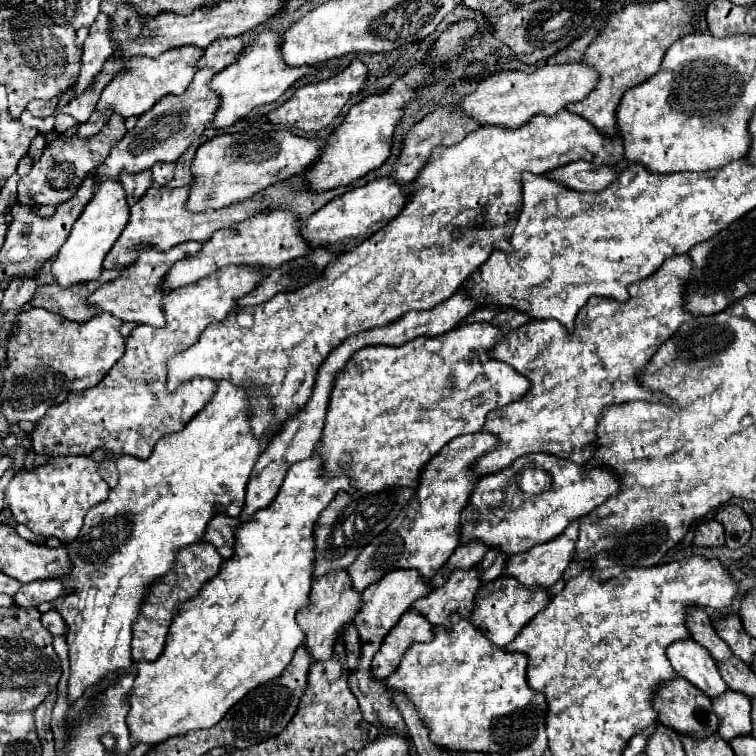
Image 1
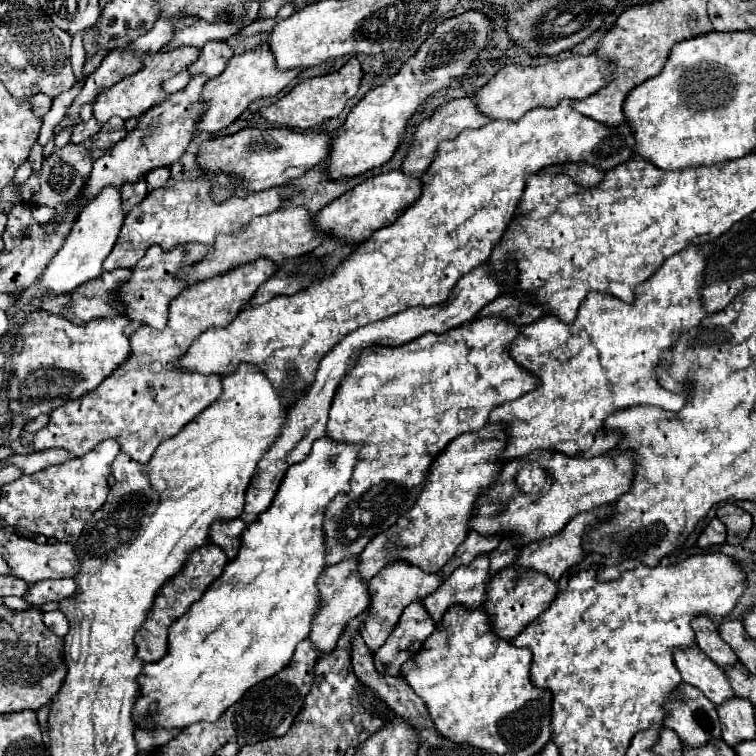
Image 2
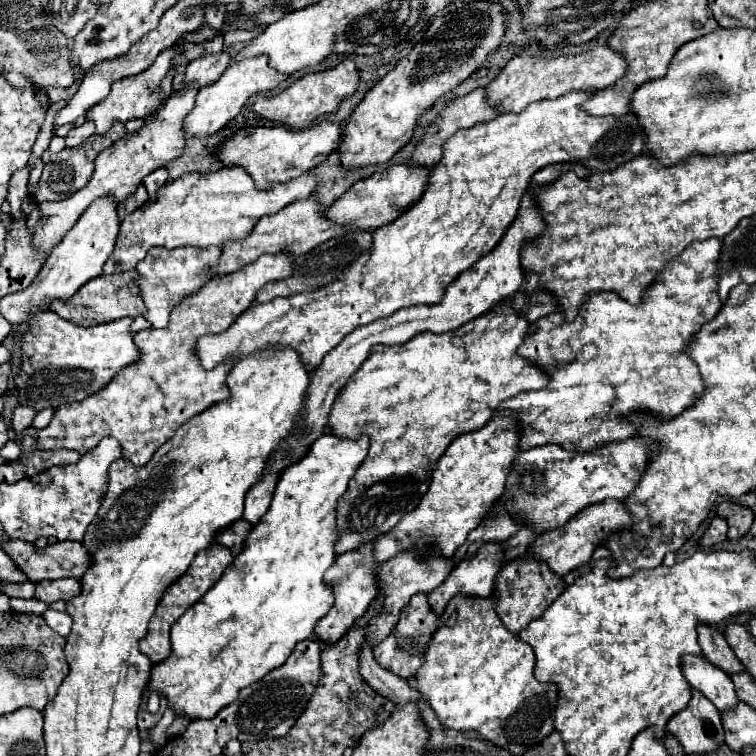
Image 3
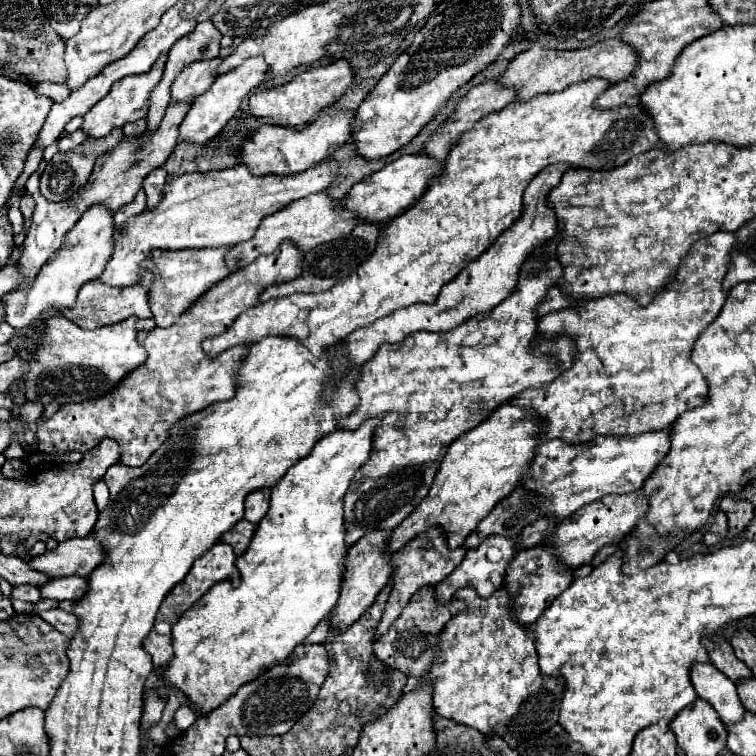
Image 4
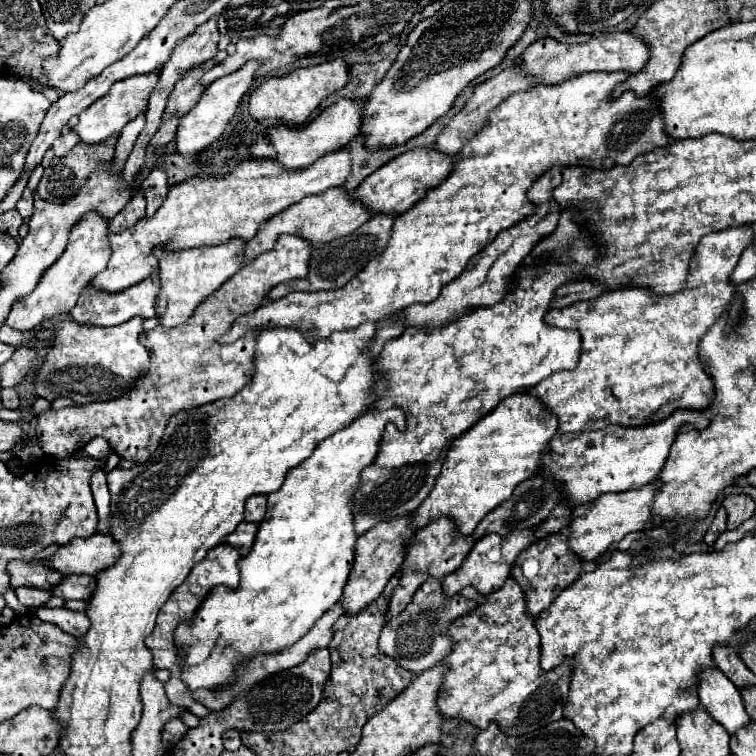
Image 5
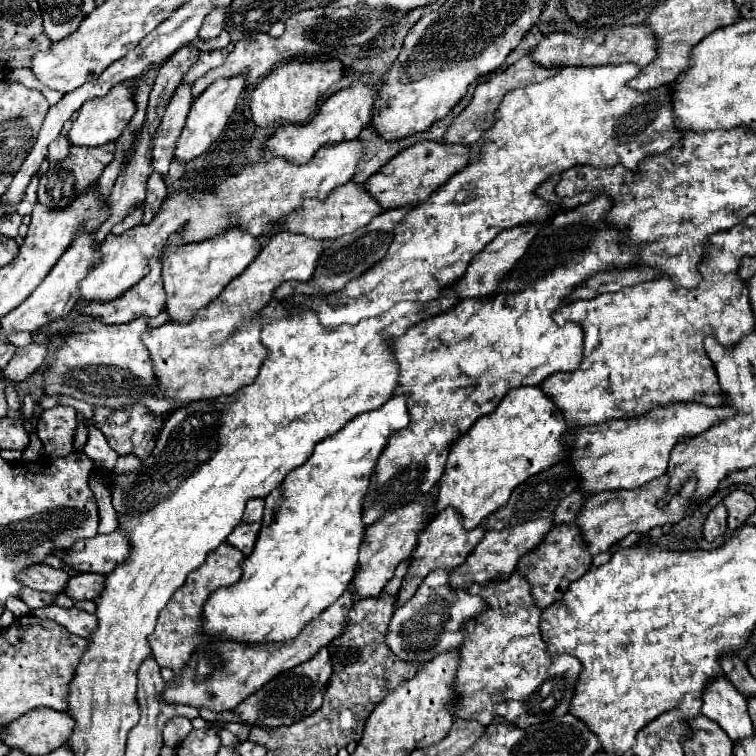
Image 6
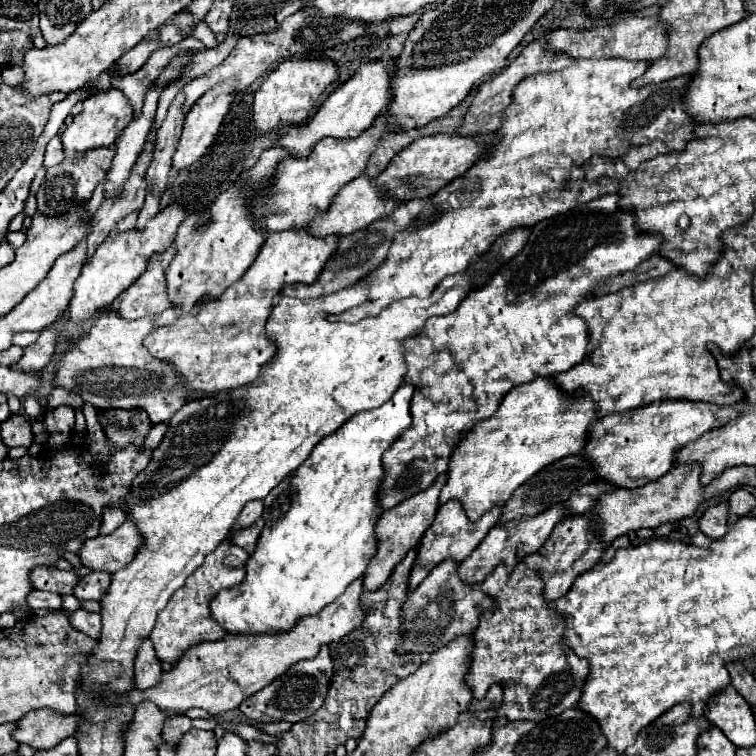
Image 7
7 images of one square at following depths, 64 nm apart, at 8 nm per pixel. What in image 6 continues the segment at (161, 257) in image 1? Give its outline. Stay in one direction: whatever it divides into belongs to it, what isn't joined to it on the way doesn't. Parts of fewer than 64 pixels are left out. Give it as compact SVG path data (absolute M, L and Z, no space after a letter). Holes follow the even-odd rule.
M240 226L228 228L208 240L180 244L176 250L166 250L162 256L162 280L166 290L166 312L176 322L186 322L196 316L198 310L206 308L212 300L220 296L220 292L238 278L246 266L258 256L262 248L262 240L258 236L248 234Z

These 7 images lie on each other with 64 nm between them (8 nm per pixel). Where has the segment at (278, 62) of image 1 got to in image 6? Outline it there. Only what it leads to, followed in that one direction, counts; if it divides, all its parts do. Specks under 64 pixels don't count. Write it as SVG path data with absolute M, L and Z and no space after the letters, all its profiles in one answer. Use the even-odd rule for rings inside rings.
M236 76L236 78L222 78L222 80L216 80L202 96L198 96L198 100L194 100L190 112L188 112L188 118L186 118L186 124L184 124L184 130L180 134L180 140L178 140L178 146L176 146L176 160L178 162L190 162L198 156L202 156L210 146L212 142L220 136L220 132L224 130L230 114L234 112L236 108L236 100L240 96L240 92L244 90L244 76Z

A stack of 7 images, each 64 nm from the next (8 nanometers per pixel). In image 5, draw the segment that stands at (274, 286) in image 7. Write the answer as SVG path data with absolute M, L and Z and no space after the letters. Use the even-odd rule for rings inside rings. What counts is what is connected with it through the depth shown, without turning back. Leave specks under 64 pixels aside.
M282 234L274 248L262 252L238 276L232 276L222 288L198 306L198 312L190 318L190 324L178 328L156 326L150 332L142 332L140 342L150 350L150 370L146 378L138 380L130 394L112 400L110 404L88 404L78 408L46 410L38 416L36 438L42 450L52 458L70 458L80 442L88 442L94 436L108 440L110 448L126 460L138 464L146 462L162 440L162 432L168 418L174 412L190 410L220 398L230 398L242 386L250 382L256 366L256 330L246 332L234 344L222 344L218 338L226 334L238 316L252 314L268 300L268 292L282 282L304 278L308 274L308 262L314 246L298 236Z

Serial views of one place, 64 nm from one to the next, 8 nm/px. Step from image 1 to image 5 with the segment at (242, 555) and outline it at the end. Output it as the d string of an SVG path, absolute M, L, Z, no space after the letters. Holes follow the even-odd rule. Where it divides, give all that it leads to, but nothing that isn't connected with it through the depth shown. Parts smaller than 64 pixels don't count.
M400 408L366 412L358 416L350 426L322 440L310 458L286 474L280 490L268 494L268 510L260 522L258 540L254 540L250 556L240 558L238 588L212 588L212 592L196 610L196 616L180 624L176 630L176 644L182 654L182 680L190 690L220 688L228 682L234 682L234 670L244 658L260 652L286 650L342 598L342 590L354 564L354 546L358 540L354 530L354 494L360 488L362 470L370 466L378 454L388 422L394 422L396 428L404 428L406 416Z

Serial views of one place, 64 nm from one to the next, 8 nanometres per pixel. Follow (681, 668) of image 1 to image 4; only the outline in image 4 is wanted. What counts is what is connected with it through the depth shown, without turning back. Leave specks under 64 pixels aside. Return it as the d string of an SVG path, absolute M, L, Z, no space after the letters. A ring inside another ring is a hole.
M694 664L690 676L698 696L718 712L720 720L726 726L738 724L744 718L746 710L738 698L736 684L730 678L726 678L716 666Z

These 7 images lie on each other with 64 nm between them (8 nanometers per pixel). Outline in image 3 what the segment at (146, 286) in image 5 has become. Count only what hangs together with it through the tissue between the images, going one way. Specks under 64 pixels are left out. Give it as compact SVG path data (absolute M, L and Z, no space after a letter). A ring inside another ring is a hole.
M106 274L86 282L66 304L50 304L50 310L56 312L58 316L78 324L78 326L96 326L96 324L106 324L112 320L120 320L126 316L146 316L146 306L140 296L140 286L136 284L136 276L130 276L130 280L120 280L118 278L108 278Z

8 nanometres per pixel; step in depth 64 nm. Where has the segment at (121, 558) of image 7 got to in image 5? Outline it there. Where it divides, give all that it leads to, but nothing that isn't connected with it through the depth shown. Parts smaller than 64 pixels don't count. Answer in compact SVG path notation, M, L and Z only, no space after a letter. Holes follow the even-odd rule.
M110 534L74 538L50 558L50 568L66 574L92 574L108 570L120 558L120 544Z

